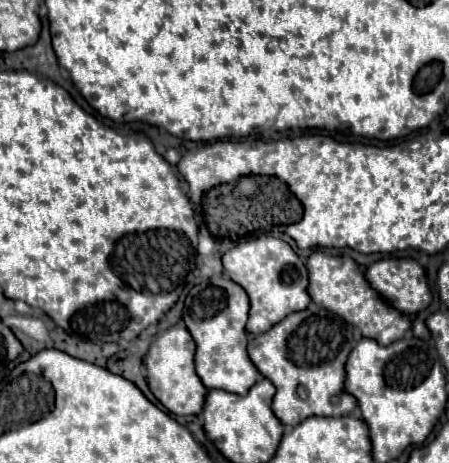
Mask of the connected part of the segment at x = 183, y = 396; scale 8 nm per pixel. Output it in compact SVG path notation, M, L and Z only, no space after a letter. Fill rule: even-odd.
M177 323L167 331L159 333L149 347L145 357L145 367L149 371L149 389L153 395L175 415L197 415L203 409L207 387L201 383L195 371L195 341L185 327L185 323Z

